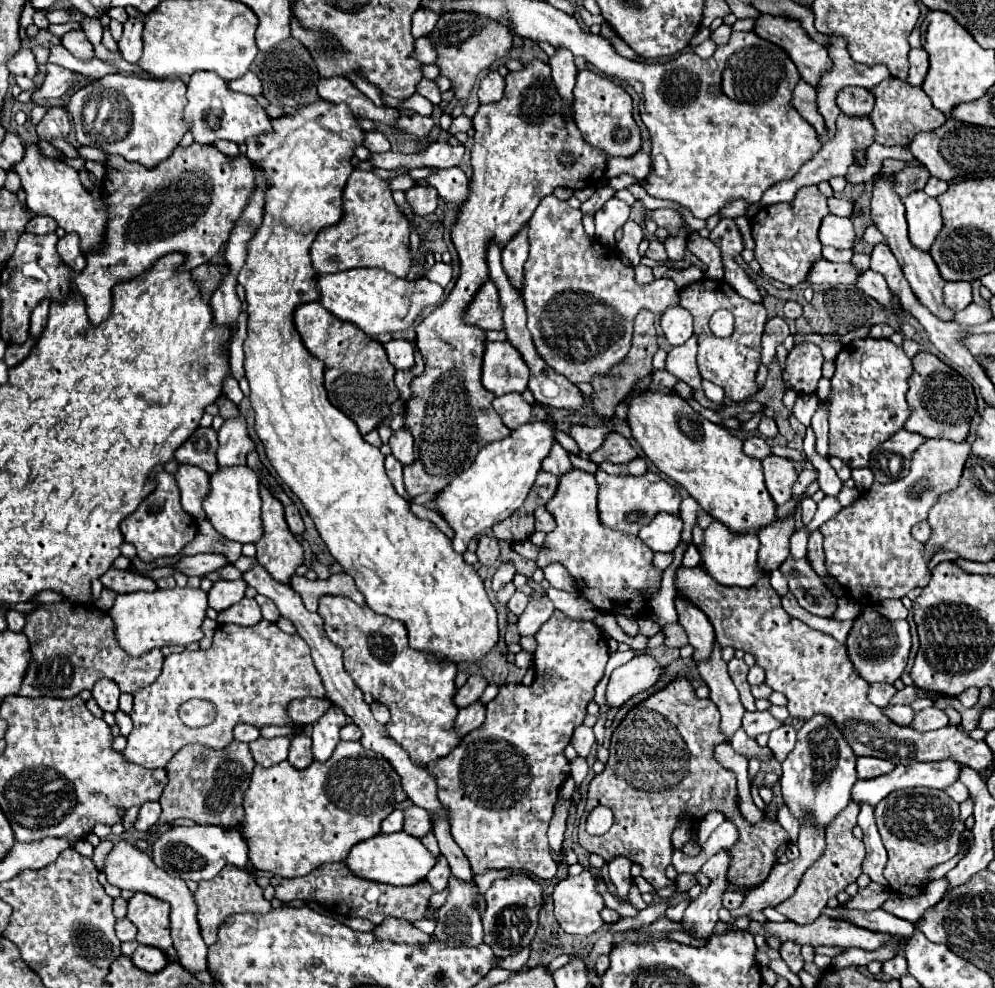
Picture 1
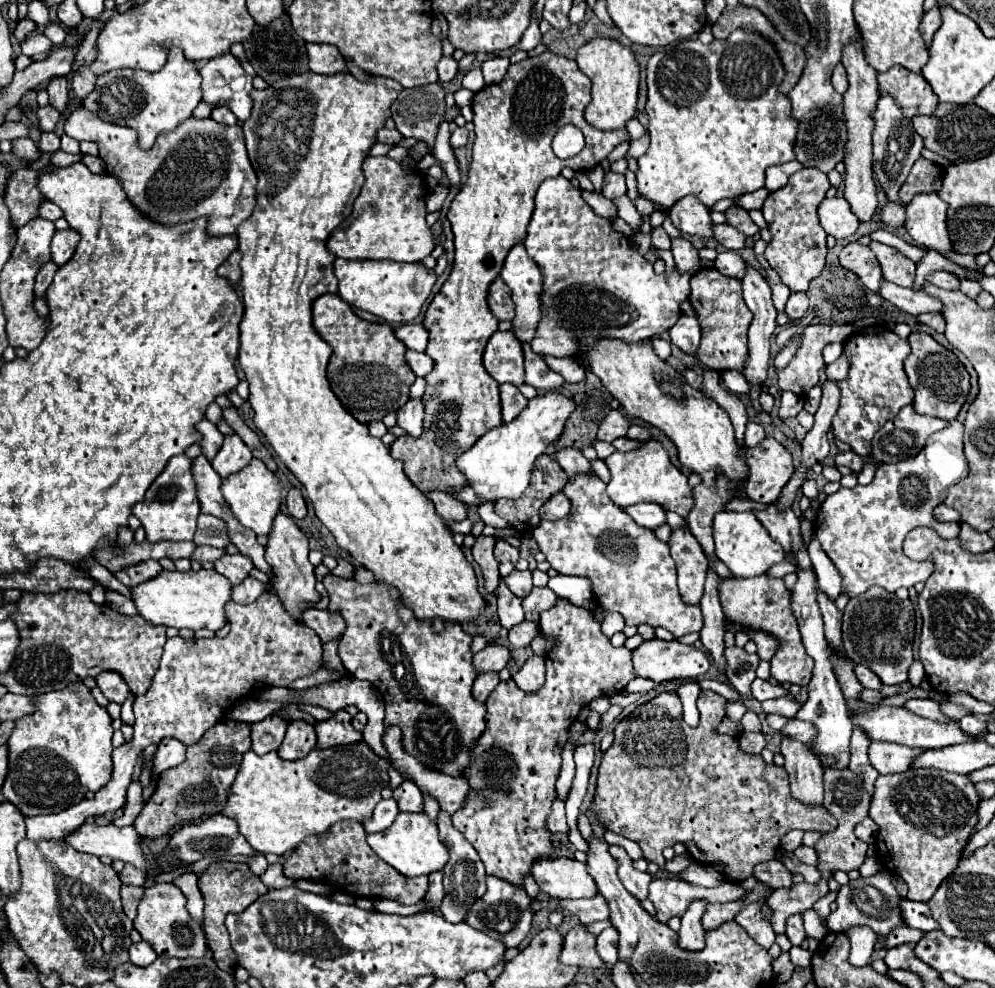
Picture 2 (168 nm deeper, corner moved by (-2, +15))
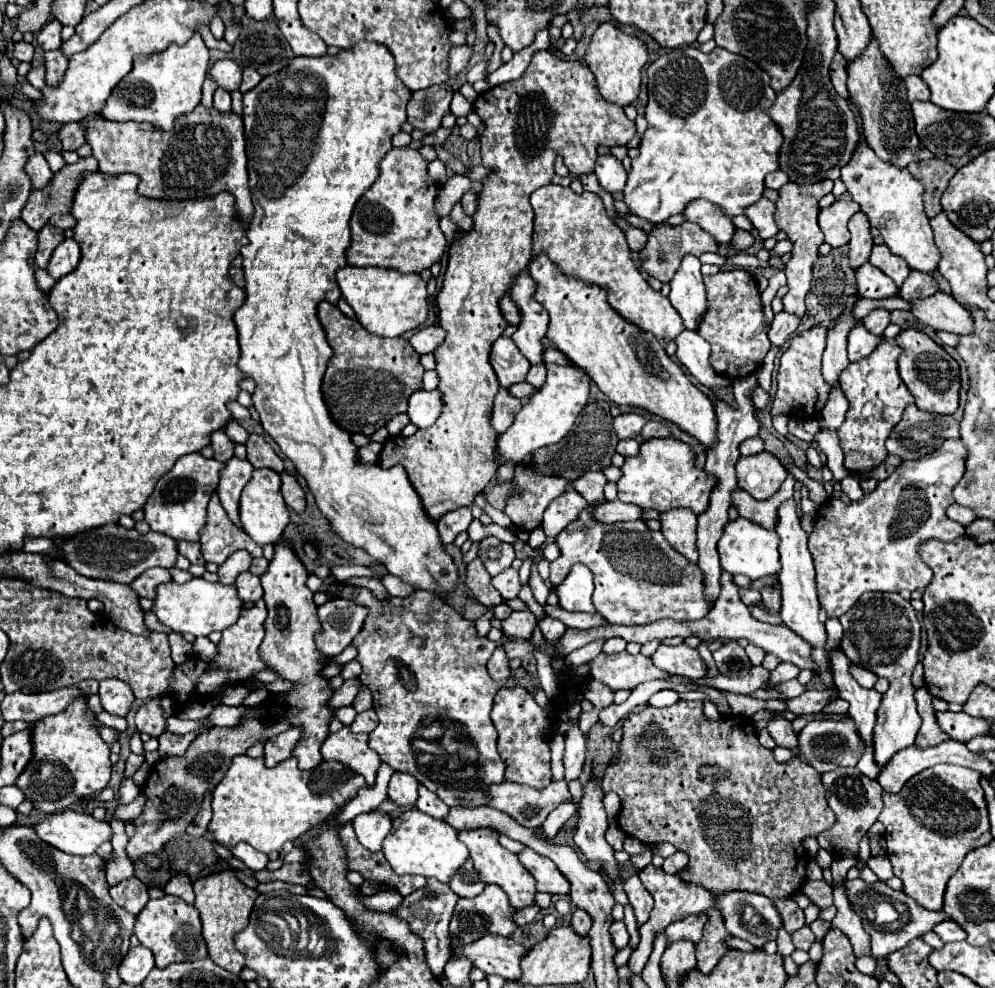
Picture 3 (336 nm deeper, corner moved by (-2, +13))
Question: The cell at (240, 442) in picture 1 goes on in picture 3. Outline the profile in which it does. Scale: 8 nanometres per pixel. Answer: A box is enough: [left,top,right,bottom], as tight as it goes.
[218,458,252,526]

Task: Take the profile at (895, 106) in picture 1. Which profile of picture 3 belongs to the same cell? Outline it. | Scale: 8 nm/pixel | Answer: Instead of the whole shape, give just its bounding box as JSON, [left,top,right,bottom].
[906,76,930,100]

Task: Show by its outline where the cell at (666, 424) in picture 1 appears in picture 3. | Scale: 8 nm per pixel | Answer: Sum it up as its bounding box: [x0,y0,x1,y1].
[528,254,716,448]

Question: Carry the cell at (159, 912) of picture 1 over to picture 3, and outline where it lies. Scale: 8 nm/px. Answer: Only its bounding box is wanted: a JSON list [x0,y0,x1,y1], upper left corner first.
[134,894,208,968]

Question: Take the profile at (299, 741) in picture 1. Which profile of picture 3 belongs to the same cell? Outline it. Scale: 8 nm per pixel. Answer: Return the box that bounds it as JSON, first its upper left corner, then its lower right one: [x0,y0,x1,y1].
[264,728,300,768]

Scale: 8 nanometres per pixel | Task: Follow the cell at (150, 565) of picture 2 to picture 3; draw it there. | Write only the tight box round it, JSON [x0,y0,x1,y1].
[130,568,170,598]

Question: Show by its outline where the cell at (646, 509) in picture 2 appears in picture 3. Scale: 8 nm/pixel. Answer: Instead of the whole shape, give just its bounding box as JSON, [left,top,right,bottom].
[594,498,642,524]

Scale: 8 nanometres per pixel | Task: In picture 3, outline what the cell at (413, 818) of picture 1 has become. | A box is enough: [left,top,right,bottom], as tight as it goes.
[388,772,418,806]

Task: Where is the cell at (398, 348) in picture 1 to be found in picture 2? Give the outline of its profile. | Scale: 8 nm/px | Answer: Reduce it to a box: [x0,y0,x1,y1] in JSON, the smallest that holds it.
[394,324,428,352]

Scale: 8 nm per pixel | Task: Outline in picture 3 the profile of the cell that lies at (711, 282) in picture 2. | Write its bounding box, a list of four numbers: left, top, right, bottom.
[698,270,770,380]

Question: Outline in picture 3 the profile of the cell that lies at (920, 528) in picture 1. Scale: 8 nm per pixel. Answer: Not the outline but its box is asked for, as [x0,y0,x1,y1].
[946,504,976,526]

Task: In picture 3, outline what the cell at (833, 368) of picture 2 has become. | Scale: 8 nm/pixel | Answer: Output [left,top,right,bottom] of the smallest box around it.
[848,324,884,362]

